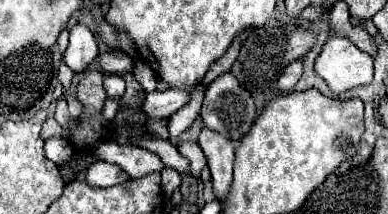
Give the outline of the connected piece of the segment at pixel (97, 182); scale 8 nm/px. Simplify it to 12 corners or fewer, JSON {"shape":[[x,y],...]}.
{"shape":[[91,164],[87,184],[107,188],[129,180],[117,164]]}

